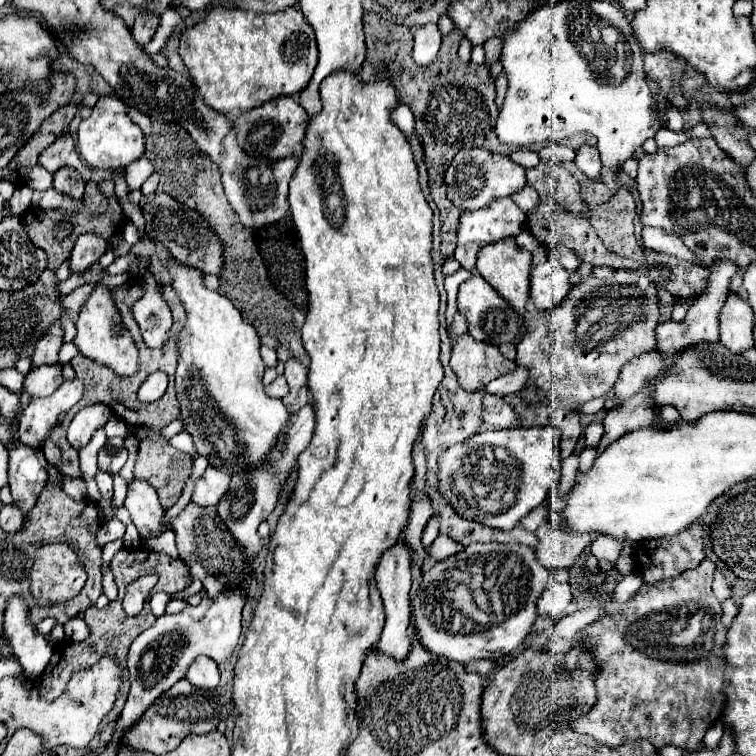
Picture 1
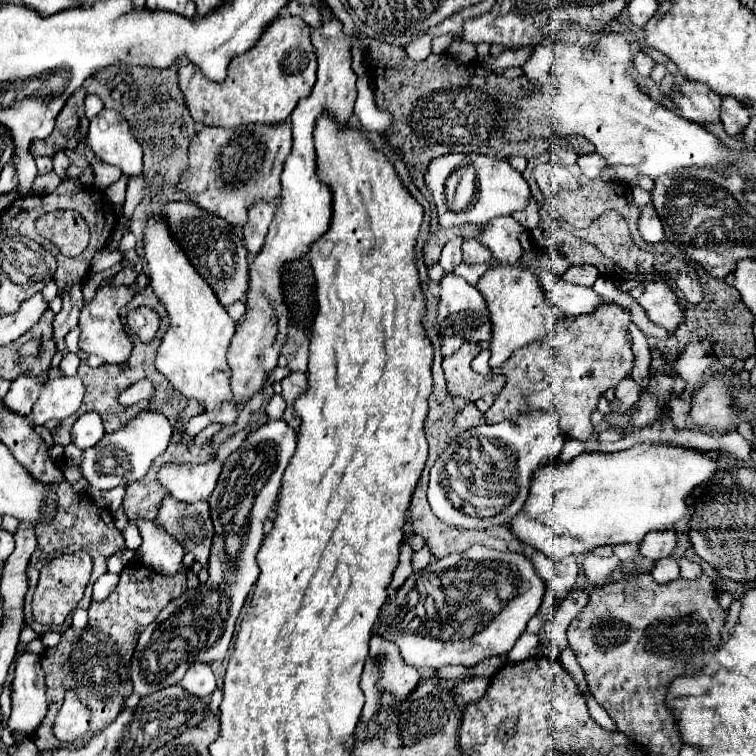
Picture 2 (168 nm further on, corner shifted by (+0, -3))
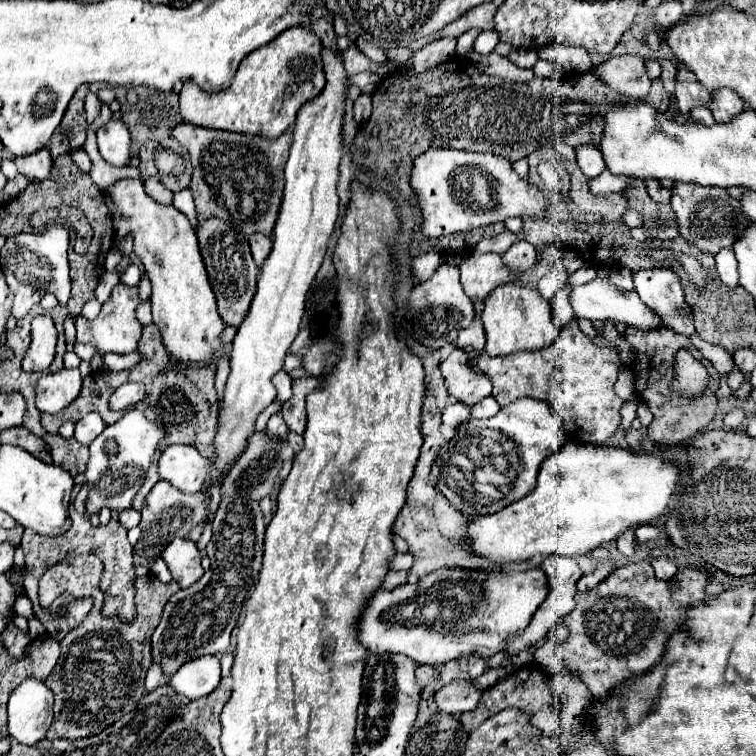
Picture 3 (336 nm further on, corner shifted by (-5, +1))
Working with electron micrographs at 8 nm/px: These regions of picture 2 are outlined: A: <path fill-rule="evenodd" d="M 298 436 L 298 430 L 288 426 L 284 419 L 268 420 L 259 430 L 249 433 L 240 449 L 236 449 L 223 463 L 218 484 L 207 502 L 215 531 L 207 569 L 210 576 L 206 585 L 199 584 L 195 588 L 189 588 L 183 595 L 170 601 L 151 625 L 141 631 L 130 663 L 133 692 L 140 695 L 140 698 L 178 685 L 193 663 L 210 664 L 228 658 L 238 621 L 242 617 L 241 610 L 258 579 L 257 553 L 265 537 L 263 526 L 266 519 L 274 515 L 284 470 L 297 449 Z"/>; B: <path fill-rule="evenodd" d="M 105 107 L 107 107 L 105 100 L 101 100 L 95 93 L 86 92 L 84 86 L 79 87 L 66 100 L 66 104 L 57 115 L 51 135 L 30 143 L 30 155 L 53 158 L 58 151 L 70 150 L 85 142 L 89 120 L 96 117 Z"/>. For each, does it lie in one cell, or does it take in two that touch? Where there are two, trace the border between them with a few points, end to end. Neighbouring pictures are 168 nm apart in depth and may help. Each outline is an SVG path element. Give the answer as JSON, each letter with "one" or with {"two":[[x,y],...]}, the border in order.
{"A":"one","B":{"two":[[88,92],[83,99],[83,113],[88,120]]}}

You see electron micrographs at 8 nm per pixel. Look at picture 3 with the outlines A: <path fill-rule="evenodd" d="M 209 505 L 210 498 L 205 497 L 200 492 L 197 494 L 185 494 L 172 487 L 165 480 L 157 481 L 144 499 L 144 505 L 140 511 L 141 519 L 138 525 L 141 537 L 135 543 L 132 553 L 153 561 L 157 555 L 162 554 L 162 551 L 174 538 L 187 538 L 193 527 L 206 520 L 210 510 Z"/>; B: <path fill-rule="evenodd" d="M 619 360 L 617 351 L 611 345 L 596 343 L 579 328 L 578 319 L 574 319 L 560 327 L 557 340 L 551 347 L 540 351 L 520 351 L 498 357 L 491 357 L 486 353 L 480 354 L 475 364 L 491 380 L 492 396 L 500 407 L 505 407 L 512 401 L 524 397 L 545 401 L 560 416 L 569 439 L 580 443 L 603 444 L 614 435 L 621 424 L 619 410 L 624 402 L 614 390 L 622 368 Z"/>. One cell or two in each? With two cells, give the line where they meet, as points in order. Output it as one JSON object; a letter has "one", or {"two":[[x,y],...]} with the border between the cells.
{"A":"one","B":"one"}

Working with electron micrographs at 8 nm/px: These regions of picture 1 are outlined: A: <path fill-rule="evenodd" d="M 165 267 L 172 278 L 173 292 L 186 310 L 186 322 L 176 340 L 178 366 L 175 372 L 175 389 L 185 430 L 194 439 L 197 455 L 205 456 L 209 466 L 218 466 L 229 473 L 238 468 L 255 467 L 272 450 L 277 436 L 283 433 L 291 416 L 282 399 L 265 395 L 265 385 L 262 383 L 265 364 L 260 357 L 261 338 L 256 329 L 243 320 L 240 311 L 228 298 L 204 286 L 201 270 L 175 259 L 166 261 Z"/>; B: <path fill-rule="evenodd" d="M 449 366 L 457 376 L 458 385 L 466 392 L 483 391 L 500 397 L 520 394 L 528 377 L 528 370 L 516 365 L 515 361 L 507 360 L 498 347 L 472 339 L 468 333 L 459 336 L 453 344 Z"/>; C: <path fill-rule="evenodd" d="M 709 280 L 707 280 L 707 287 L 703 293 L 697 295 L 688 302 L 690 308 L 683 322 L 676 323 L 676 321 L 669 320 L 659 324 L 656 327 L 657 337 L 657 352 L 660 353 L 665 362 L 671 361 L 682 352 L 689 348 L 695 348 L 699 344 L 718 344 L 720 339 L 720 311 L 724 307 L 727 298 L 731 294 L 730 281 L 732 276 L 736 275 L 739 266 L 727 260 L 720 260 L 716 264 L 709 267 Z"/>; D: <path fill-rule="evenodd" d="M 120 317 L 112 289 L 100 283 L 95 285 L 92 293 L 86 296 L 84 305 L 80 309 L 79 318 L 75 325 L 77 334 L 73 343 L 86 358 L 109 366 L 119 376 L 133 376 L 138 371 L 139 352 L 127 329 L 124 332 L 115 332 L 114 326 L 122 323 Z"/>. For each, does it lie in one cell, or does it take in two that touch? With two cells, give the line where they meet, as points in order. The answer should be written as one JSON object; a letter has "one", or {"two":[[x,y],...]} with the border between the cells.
{"A":"one","B":{"two":[[517,365],[512,371],[495,377],[483,390]]},"C":"one","D":"one"}

